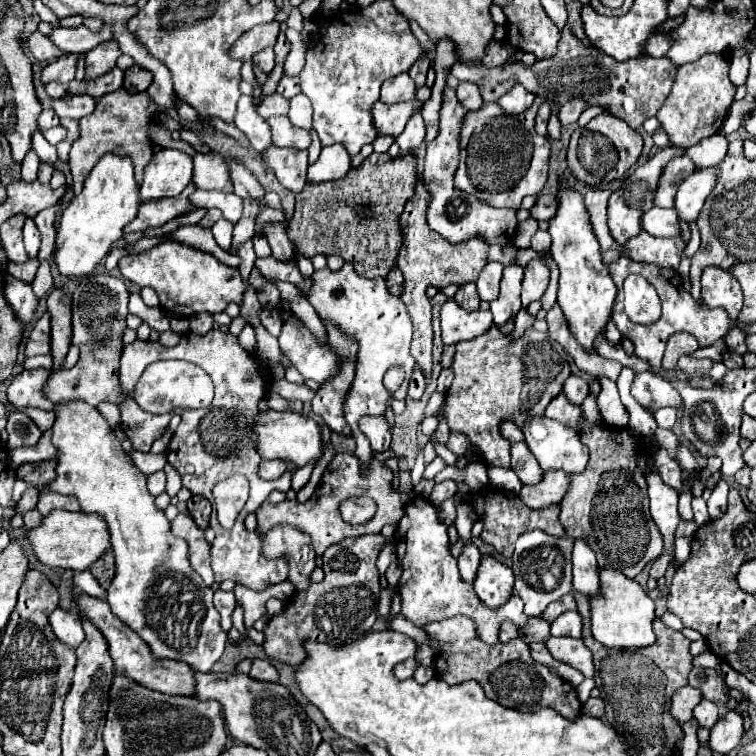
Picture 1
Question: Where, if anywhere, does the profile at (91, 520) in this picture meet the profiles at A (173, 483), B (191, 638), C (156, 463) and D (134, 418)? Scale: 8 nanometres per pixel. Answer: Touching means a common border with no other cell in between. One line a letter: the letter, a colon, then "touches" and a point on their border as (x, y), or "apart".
A: apart
B: touches (106, 525)
C: apart
D: apart

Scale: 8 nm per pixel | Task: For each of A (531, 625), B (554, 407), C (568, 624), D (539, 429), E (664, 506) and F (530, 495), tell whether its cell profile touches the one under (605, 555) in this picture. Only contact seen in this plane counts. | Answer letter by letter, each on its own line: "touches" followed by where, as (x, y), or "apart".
A: apart
B: touches (578, 421)
C: apart
D: touches (588, 453)
E: touches (653, 519)
F: touches (567, 489)

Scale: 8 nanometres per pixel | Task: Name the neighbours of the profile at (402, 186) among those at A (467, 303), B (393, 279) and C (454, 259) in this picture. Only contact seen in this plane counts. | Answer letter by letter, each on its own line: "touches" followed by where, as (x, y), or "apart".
A: apart
B: touches (390, 270)
C: touches (400, 223)

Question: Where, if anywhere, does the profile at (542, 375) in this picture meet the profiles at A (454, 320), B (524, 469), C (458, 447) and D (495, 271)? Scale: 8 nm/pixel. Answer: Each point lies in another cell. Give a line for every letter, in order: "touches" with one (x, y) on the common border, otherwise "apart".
A: touches (474, 337)
B: touches (510, 455)
C: touches (463, 434)
D: apart

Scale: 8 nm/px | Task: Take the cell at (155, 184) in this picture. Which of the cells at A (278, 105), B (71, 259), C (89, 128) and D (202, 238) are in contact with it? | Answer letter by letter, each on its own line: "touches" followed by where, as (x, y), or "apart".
A: apart
B: touches (139, 193)
C: touches (143, 169)
D: apart

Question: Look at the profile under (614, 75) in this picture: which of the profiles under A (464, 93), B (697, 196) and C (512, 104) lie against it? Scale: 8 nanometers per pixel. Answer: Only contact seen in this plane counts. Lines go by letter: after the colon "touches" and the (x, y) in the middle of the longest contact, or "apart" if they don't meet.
A: touches (478, 88)
B: apart
C: touches (513, 86)

